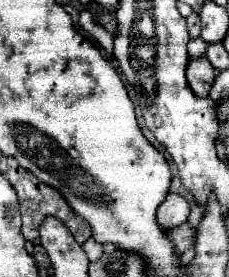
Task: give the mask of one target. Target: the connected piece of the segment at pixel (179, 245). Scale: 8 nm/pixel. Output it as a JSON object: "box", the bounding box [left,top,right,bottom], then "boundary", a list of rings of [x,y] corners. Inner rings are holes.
{"box":[168,222,196,254],"boundary":[[[188,222],[182,224],[182,226],[176,226],[174,230],[168,230],[168,238],[174,244],[176,254],[182,254],[184,250],[192,248],[194,246],[194,236],[196,236],[196,230]]]}

